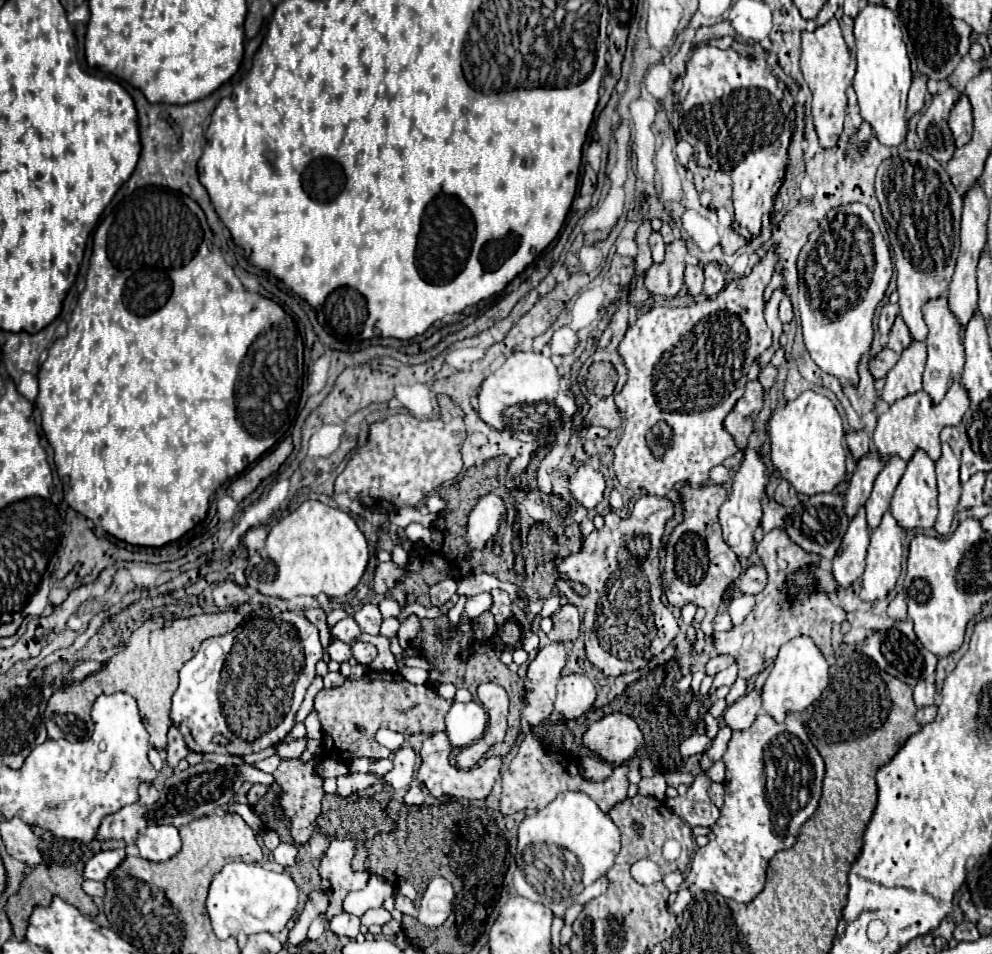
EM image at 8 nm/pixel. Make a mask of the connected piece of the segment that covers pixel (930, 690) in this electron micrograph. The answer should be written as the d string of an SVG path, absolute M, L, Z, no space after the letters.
M918 682L916 688L914 688L914 702L918 708L924 708L924 706L932 706L934 704L934 694L936 694L936 686L932 682Z

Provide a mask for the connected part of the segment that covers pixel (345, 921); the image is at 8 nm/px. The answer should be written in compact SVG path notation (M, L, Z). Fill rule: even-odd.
M338 914L330 920L330 930L336 936L348 936L348 938L356 938L360 932L360 918L352 916L352 914Z

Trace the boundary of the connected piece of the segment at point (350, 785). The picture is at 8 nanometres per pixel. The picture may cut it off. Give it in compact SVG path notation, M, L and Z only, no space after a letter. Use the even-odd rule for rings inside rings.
M346 774L338 778L338 794L340 796L350 796L362 788L368 788L376 782L376 776L372 774Z

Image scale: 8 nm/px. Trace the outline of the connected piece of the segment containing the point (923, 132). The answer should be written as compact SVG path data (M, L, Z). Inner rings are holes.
M948 86L942 94L936 94L928 110L922 114L918 122L918 138L924 150L936 158L942 166L952 158L956 146L950 142L950 128L948 128L948 114L952 106L960 98L960 92L954 86Z

